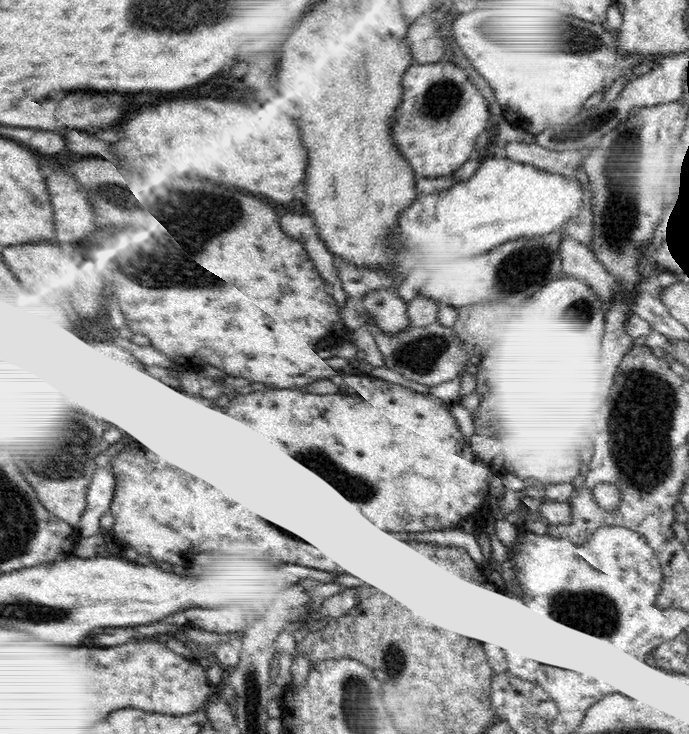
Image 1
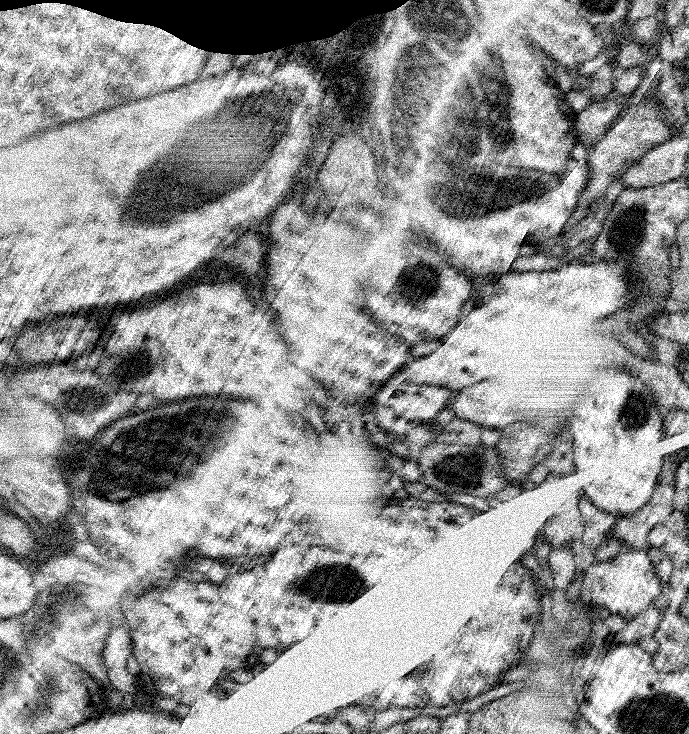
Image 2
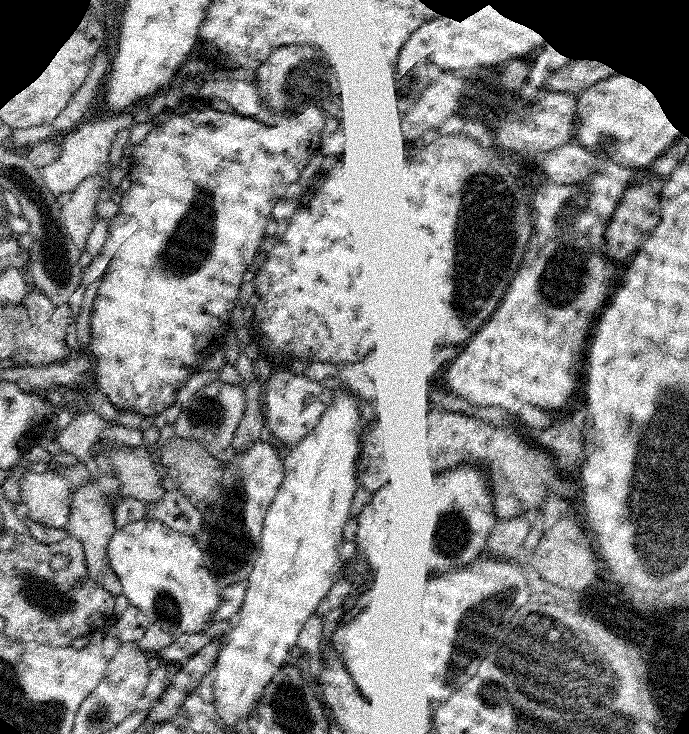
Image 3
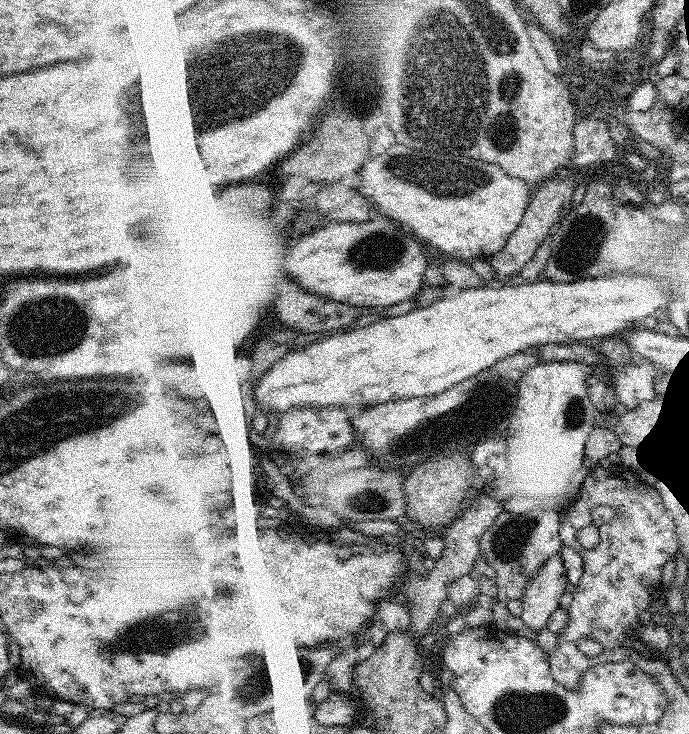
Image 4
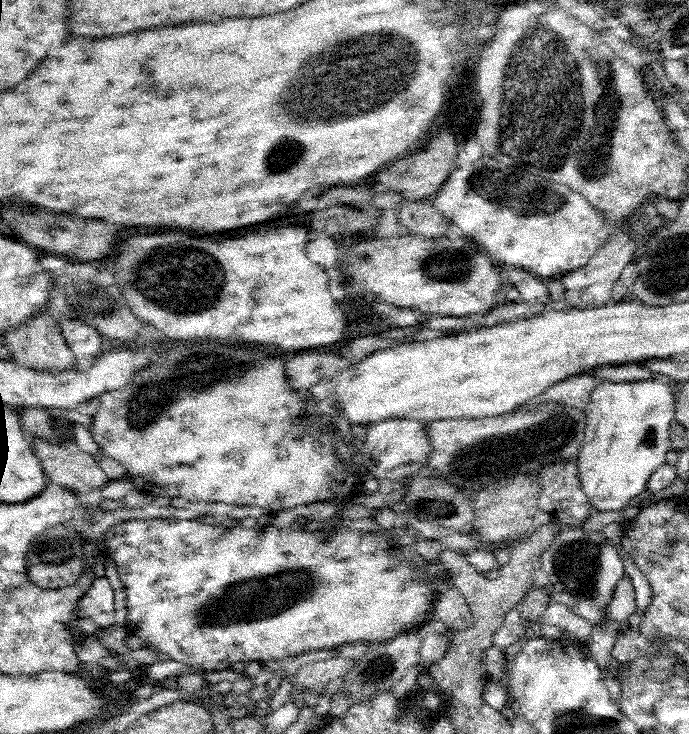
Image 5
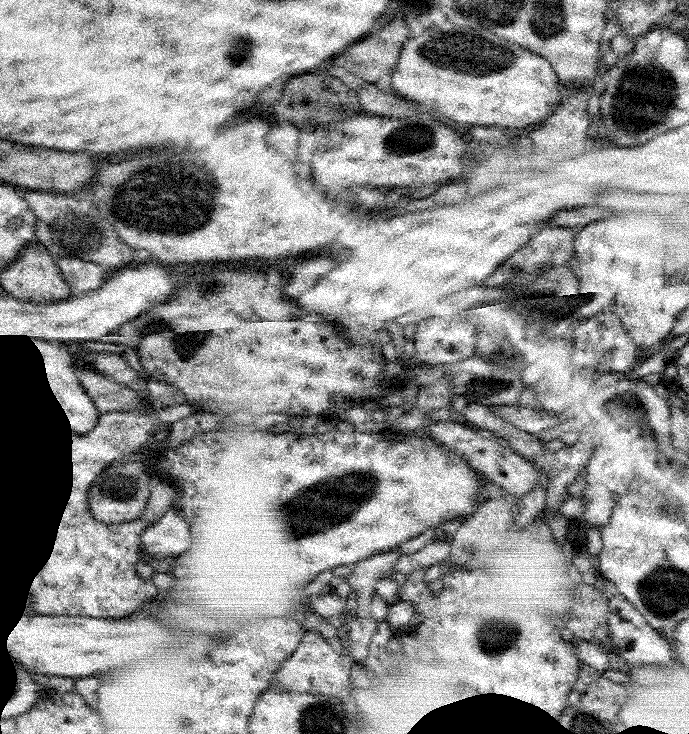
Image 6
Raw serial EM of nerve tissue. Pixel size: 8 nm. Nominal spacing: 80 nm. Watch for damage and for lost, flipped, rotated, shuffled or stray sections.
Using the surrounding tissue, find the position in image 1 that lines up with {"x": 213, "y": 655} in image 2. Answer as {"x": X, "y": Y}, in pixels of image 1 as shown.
{"x": 181, "y": 523}

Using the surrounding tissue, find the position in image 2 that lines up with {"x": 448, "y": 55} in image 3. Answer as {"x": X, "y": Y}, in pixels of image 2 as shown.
{"x": 16, "y": 583}

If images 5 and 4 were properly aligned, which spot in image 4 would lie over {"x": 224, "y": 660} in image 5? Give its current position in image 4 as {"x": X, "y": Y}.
{"x": 120, "y": 698}

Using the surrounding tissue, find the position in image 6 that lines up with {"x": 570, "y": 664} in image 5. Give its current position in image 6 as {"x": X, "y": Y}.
{"x": 653, "y": 523}

